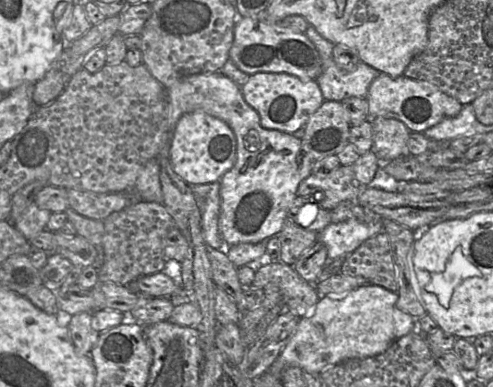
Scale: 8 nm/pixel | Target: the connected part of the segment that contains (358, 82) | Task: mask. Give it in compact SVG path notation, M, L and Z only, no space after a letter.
M309 25L305 35L315 45L322 63L322 73L316 79L324 100L342 101L348 97L366 98L372 81L381 72L363 63L357 63L353 70L339 67L333 57L334 44L321 36Z

